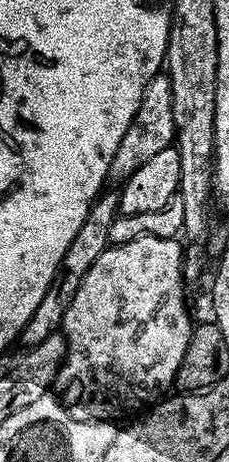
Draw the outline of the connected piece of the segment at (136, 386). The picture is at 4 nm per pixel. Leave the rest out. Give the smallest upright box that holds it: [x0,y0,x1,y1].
[56,237,192,422]

